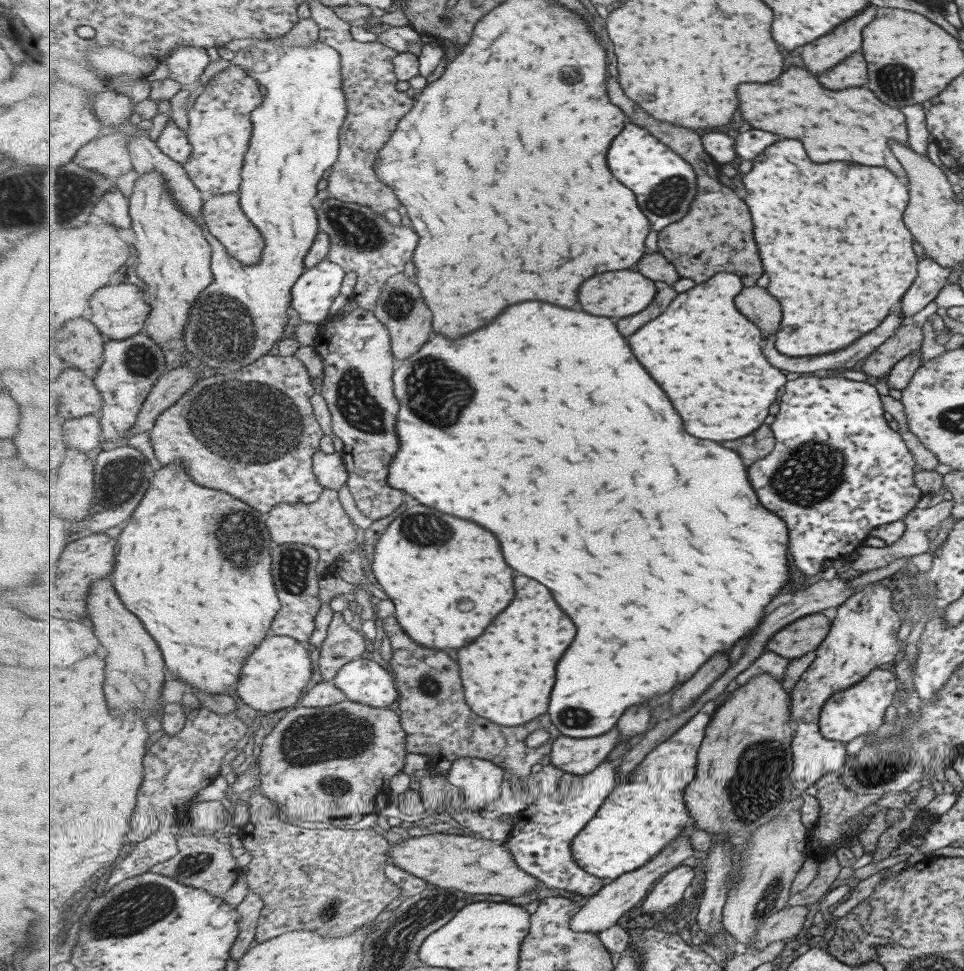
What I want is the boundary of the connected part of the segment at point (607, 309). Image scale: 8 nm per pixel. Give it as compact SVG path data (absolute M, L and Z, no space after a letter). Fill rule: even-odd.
M619 270L611 274L599 274L583 284L581 290L581 304L589 314L609 316L609 318L625 318L631 314L639 314L645 310L657 296L657 286L653 280L645 278L639 272L631 270Z

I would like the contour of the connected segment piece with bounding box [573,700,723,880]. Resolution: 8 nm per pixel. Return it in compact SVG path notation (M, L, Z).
M707 702L689 724L647 754L633 770L629 784L619 786L615 794L607 798L603 810L599 810L574 841L574 857L581 869L599 879L617 880L651 862L681 836L691 820L685 806L685 790L698 776L697 752L719 704L723 702Z

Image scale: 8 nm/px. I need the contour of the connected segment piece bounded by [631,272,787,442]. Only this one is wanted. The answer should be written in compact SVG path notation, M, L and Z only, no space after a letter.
M715 274L693 290L679 294L679 298L673 300L663 316L655 318L631 336L631 348L635 350L639 362L643 362L643 366L647 366L651 374L655 374L655 380L663 386L663 390L671 394L675 408L687 422L687 430L703 440L723 442L753 434L763 426L771 406L777 402L779 388L785 388L787 384L787 376L779 368L769 364L761 350L763 332L735 306L735 298L742 293L744 287L745 283L737 274Z

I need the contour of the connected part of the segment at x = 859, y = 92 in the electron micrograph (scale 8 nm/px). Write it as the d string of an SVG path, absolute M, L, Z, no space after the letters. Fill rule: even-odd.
M795 68L769 84L743 84L739 88L739 98L747 122L755 128L801 140L807 146L807 154L819 164L849 160L863 166L883 166L899 178L905 176L891 150L887 150L889 140L909 148L905 116L899 110L881 104L867 88L825 90L805 68Z

